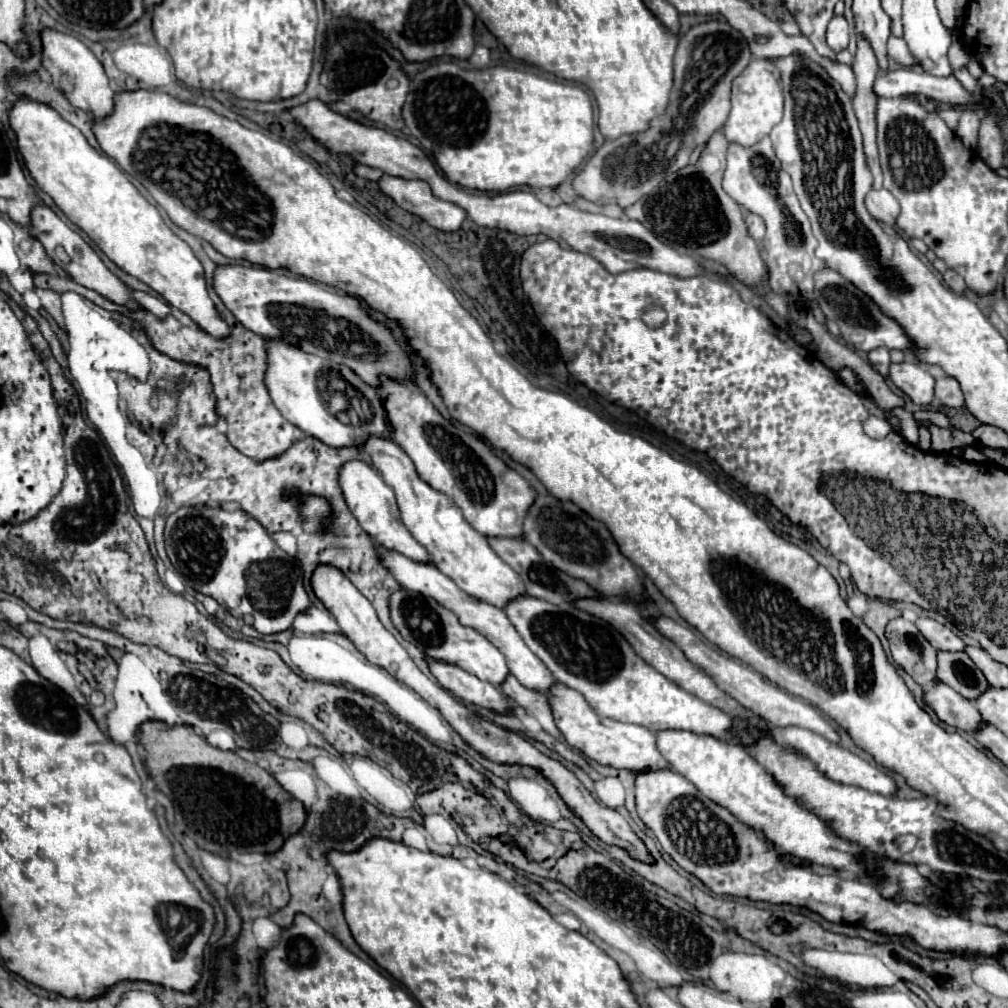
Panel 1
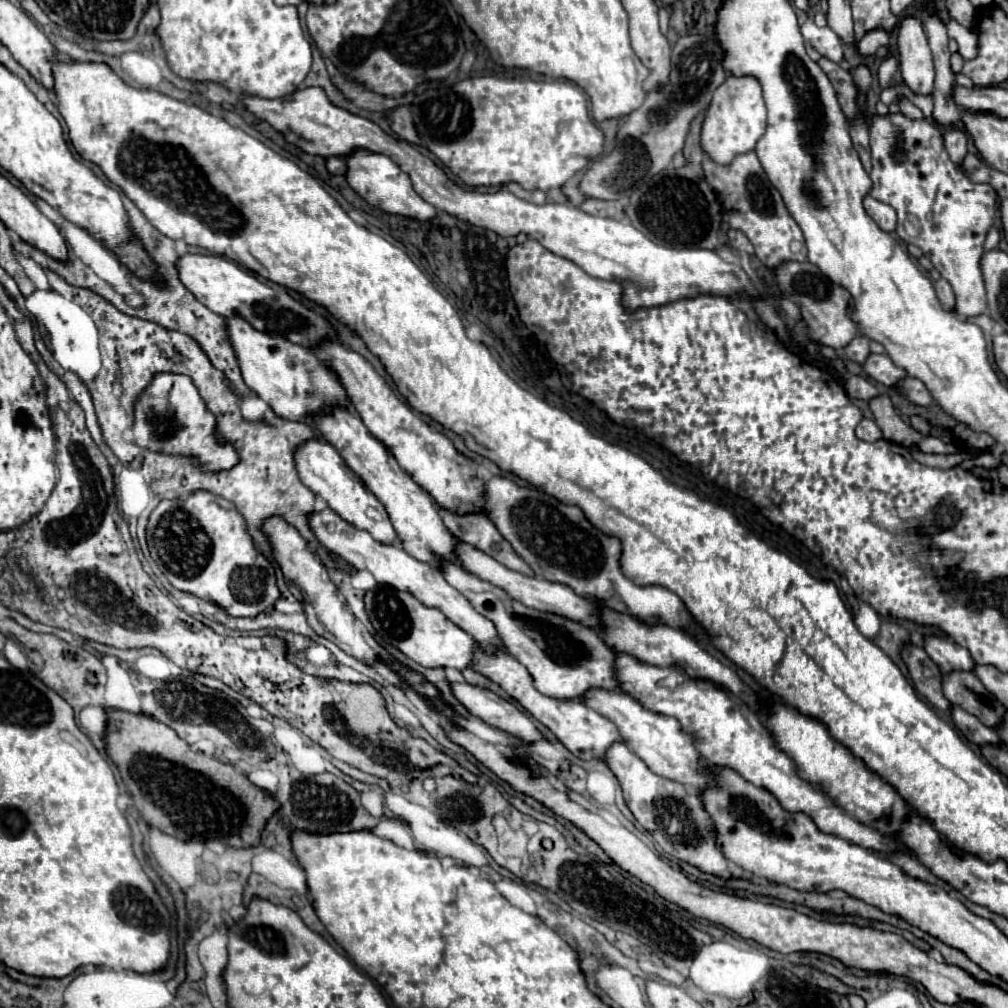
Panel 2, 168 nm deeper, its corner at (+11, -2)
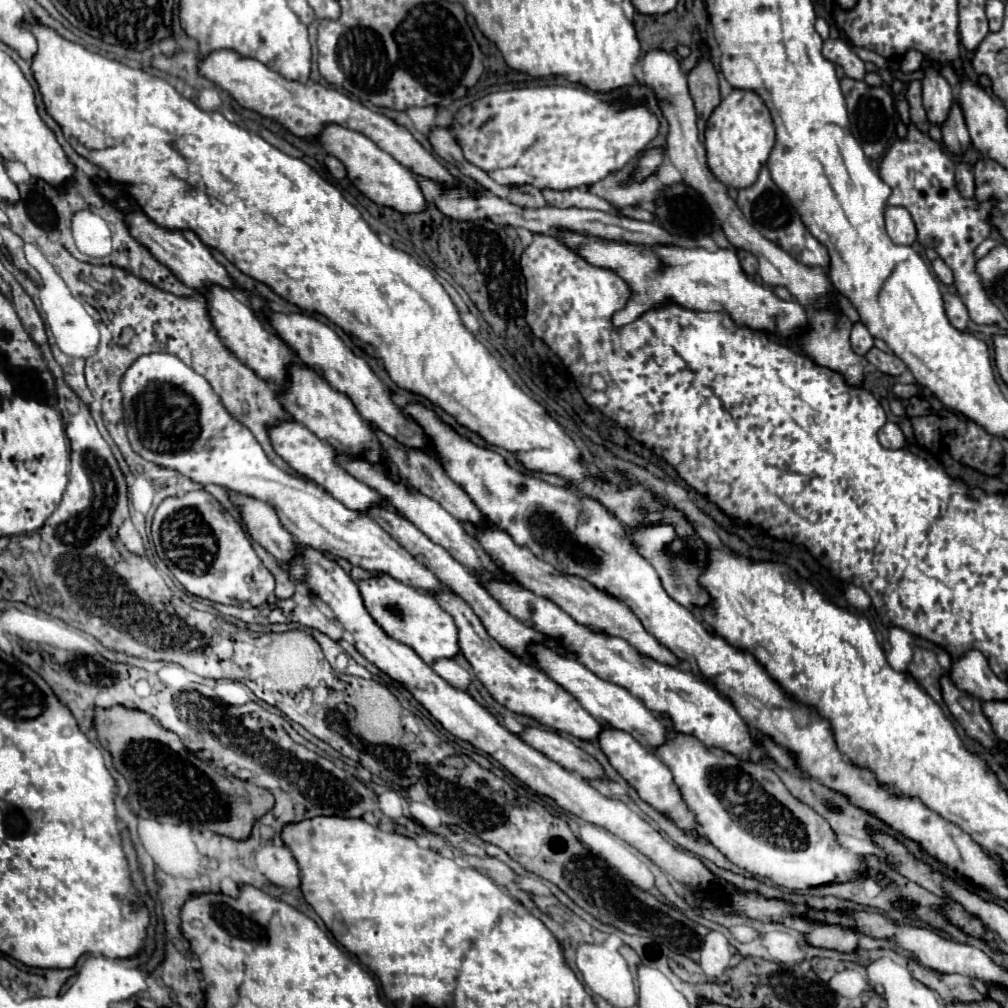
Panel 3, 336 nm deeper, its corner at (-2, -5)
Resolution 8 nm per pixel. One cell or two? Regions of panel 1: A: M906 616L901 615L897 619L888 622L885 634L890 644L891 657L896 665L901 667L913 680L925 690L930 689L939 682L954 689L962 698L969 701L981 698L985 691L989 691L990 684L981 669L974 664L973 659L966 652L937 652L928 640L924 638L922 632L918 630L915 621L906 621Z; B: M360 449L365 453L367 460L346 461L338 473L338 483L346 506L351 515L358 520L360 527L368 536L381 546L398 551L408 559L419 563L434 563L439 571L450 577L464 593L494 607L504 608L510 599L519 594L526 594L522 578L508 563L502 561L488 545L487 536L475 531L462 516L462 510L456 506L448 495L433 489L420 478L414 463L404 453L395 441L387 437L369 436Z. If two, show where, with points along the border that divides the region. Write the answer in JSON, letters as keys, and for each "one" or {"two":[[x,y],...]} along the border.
{"A":{"two":[[937,652],[936,675],[939,681]]},"B":{"two":[[367,460],[393,491],[402,524],[425,550],[430,561]]}}

